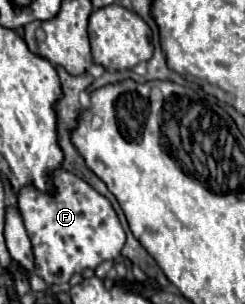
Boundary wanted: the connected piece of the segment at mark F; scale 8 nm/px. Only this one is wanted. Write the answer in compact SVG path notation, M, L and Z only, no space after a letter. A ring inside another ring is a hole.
M56 169L52 183L54 191L48 193L38 191L34 185L22 187L18 191L18 209L32 243L34 273L48 285L62 285L74 273L96 269L102 261L116 259L126 241L126 233L112 203L84 179L66 169Z

